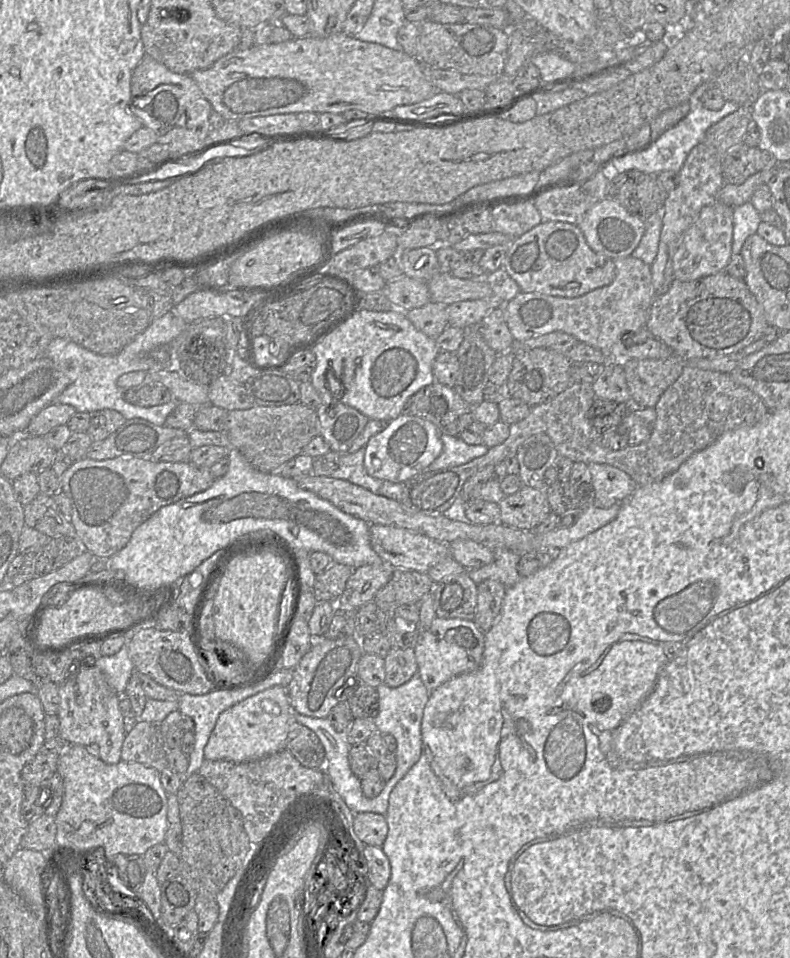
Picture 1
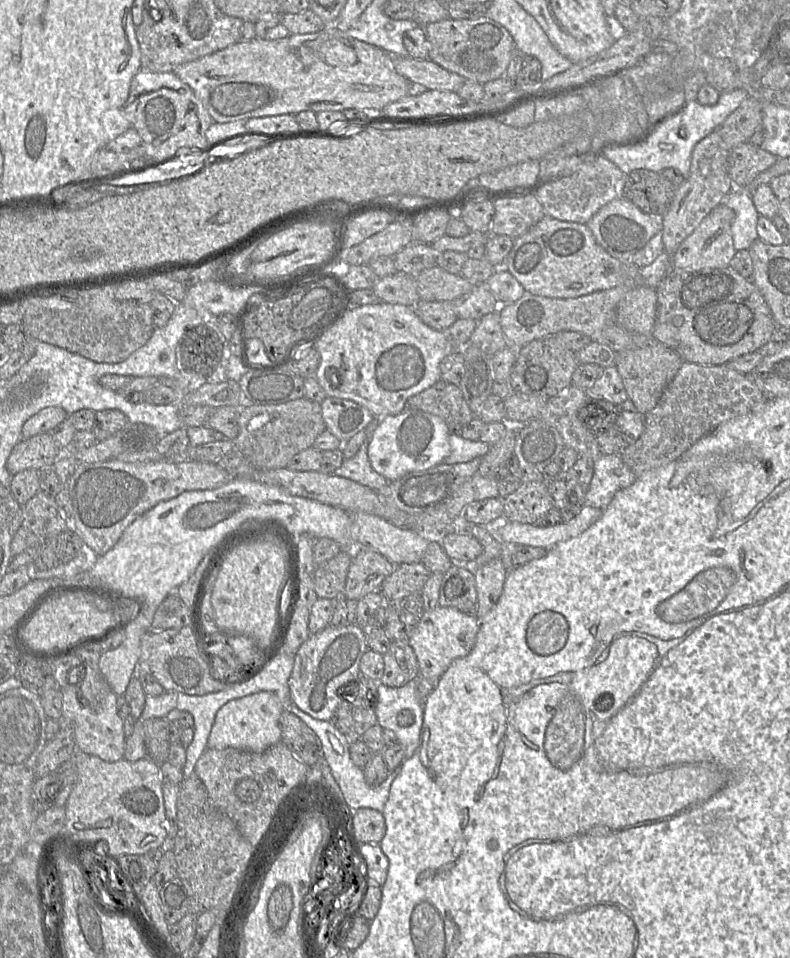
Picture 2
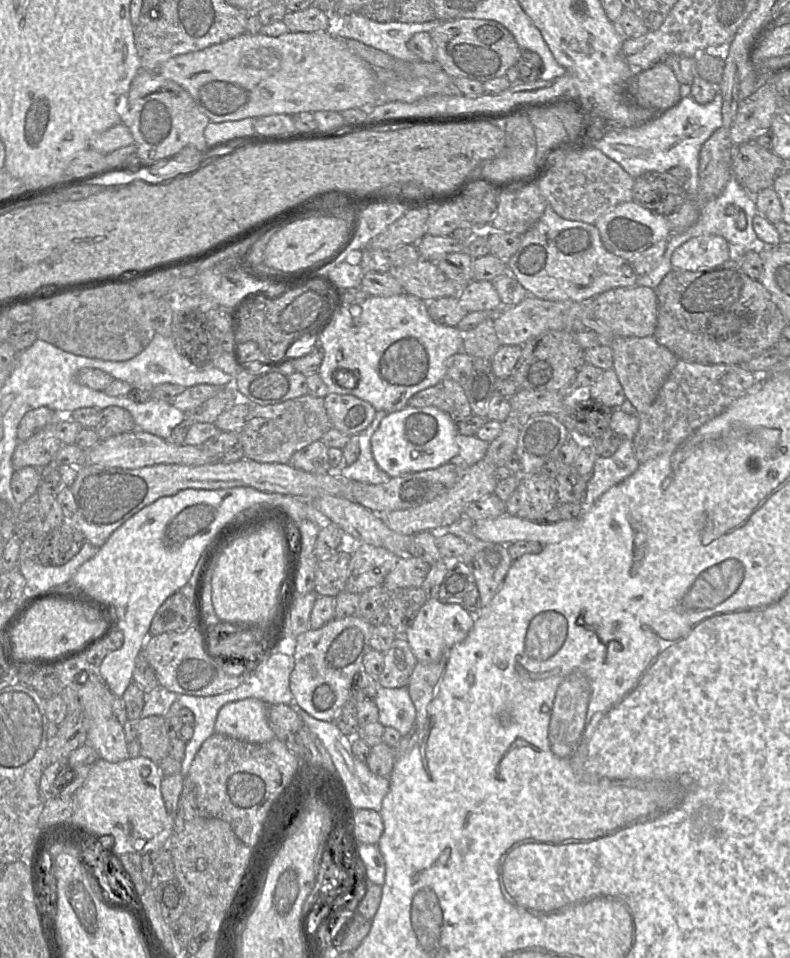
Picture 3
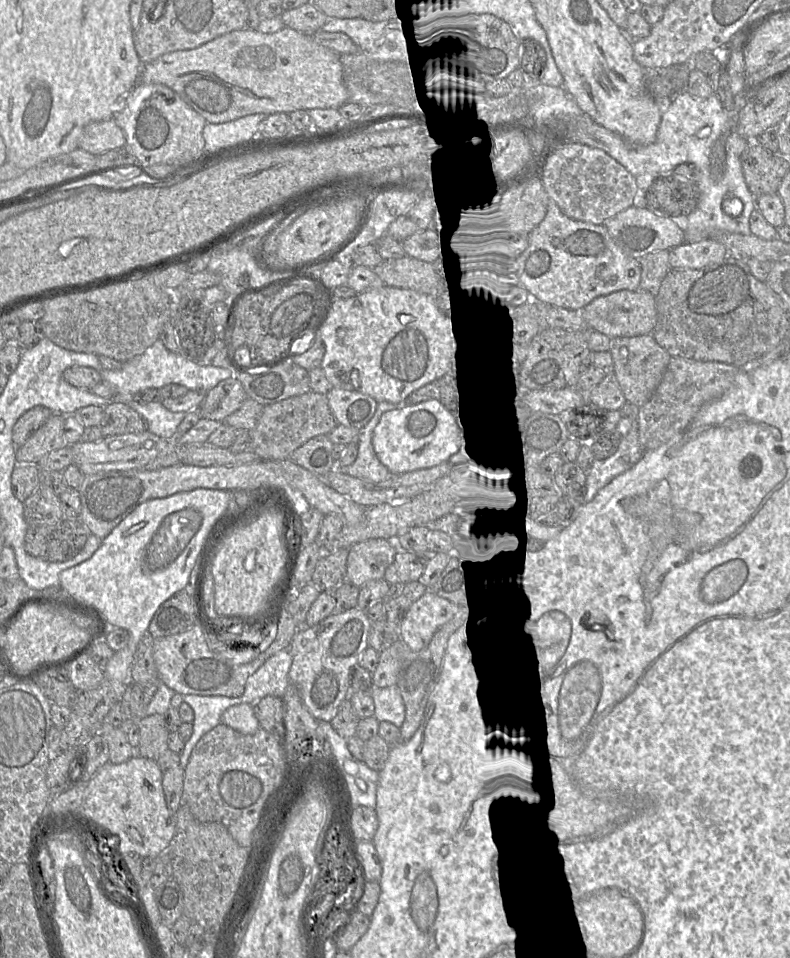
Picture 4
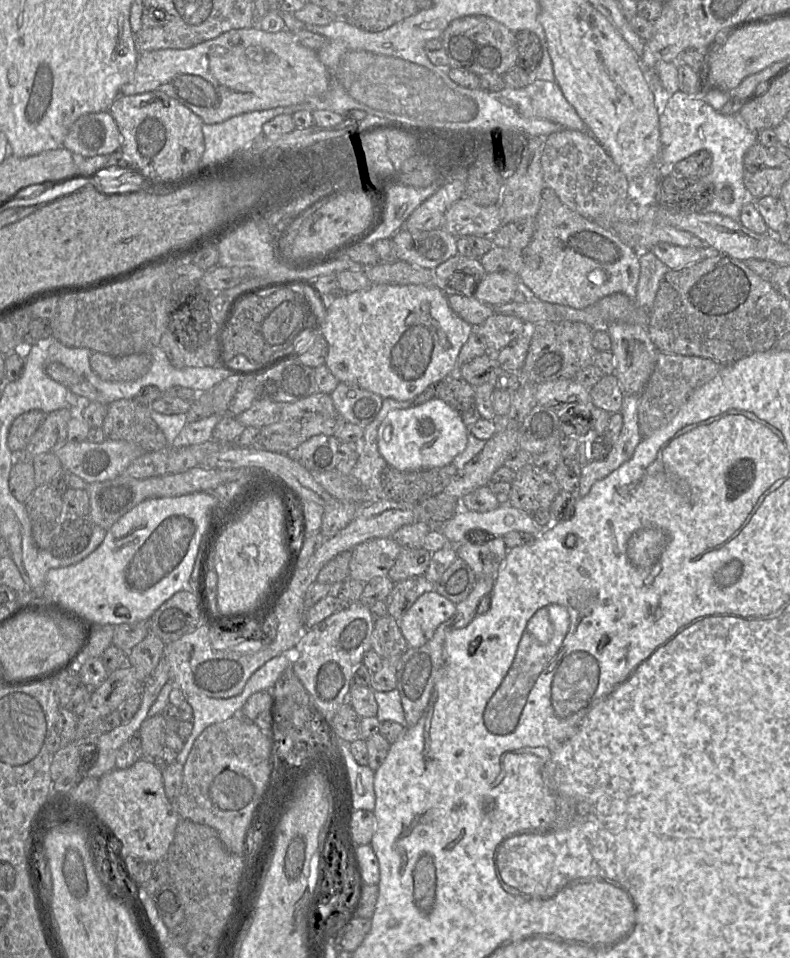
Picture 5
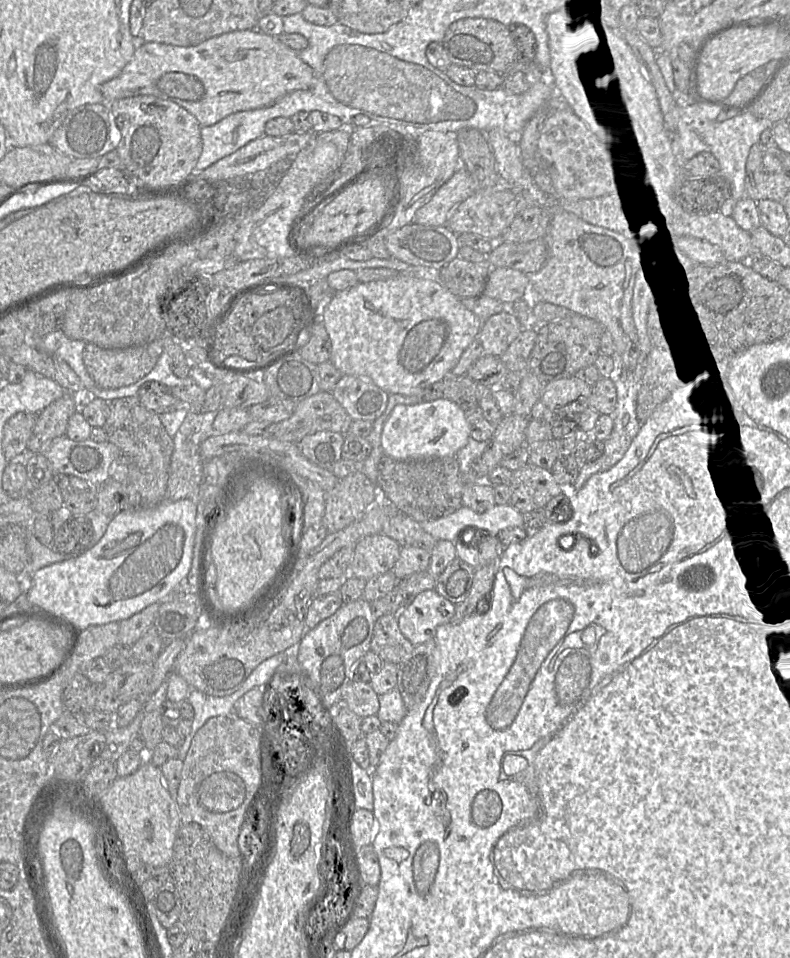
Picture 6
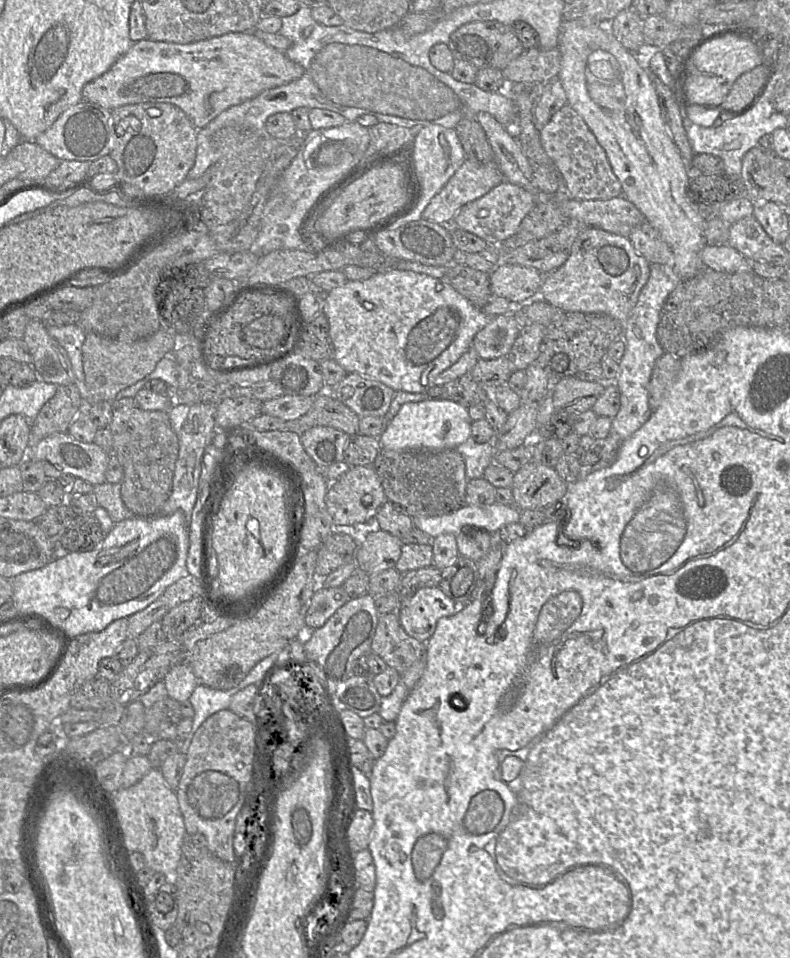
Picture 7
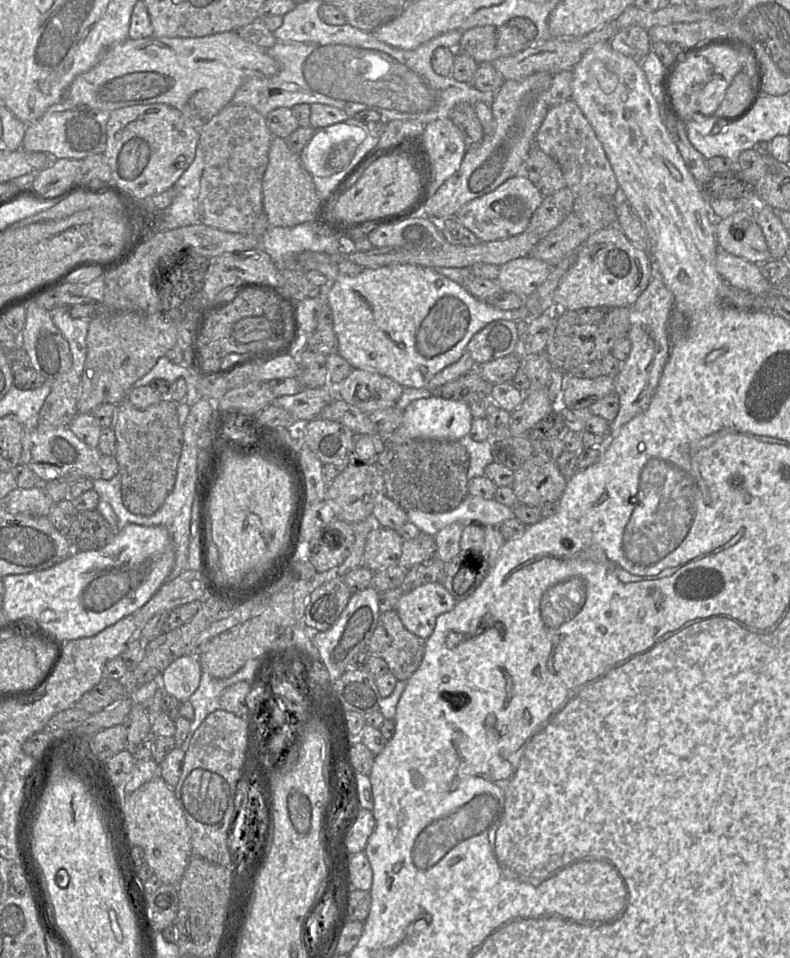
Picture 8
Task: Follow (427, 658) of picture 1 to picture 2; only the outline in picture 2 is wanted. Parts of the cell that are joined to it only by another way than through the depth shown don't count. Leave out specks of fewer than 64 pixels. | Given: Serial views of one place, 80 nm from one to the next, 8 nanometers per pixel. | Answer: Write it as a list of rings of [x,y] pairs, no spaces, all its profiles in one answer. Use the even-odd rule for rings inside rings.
[[[437,606],[431,611],[425,611],[408,641],[417,658],[419,676],[429,682],[437,682],[455,659],[471,652],[479,627],[480,621],[476,616],[465,614],[456,608]]]

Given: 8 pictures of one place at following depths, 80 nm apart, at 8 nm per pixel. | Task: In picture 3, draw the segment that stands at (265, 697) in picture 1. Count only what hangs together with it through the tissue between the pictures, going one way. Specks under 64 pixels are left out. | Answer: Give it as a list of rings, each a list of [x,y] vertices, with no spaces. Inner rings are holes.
[[[245,698],[223,705],[214,731],[238,740],[261,744],[275,737],[268,725],[268,707],[257,698]]]

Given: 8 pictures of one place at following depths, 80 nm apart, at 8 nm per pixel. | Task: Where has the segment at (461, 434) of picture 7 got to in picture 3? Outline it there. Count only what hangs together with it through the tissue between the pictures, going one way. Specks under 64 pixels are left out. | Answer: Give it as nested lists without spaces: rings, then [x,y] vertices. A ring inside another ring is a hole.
[[[428,406],[405,407],[385,416],[371,437],[372,455],[378,467],[391,478],[406,473],[434,469],[458,454],[457,425],[445,412]]]

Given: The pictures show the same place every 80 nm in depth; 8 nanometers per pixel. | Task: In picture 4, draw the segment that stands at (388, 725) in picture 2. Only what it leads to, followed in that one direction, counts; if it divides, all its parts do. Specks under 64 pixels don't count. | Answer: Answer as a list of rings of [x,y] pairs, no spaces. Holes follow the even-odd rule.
[[[372,684],[371,697],[377,721],[388,721],[400,728],[405,718],[405,705],[398,686],[377,687]]]

